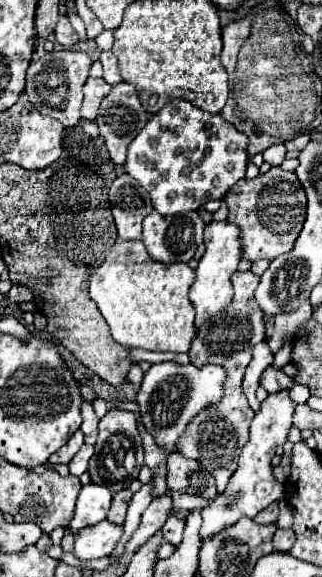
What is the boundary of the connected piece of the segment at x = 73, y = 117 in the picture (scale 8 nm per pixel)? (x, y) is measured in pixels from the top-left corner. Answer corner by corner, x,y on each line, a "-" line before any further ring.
49,51
39,61
31,61
27,69
27,85
25,95
35,105
35,109
47,117
55,117
65,127
73,127
81,119
81,99
83,99
83,83
89,77
91,57
85,51

